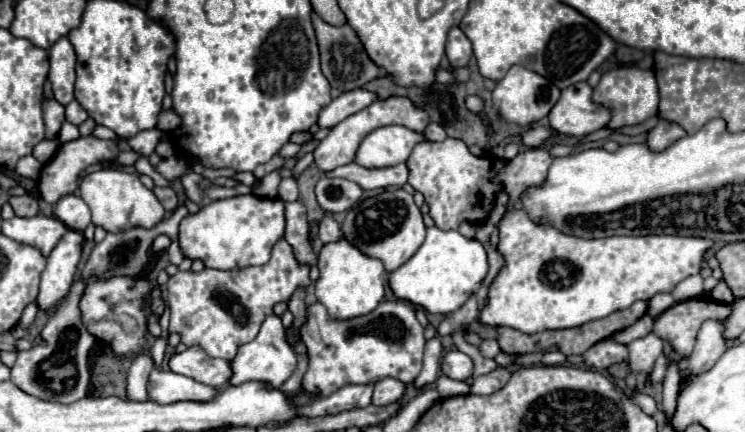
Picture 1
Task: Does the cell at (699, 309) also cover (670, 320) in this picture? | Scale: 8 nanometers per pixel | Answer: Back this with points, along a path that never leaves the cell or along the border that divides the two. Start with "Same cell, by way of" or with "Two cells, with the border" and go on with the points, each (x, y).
Same cell, by way of (685, 317)

